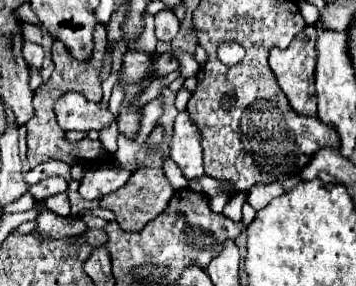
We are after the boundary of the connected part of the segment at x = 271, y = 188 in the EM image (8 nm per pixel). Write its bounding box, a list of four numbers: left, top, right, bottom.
[248,183,284,211]

